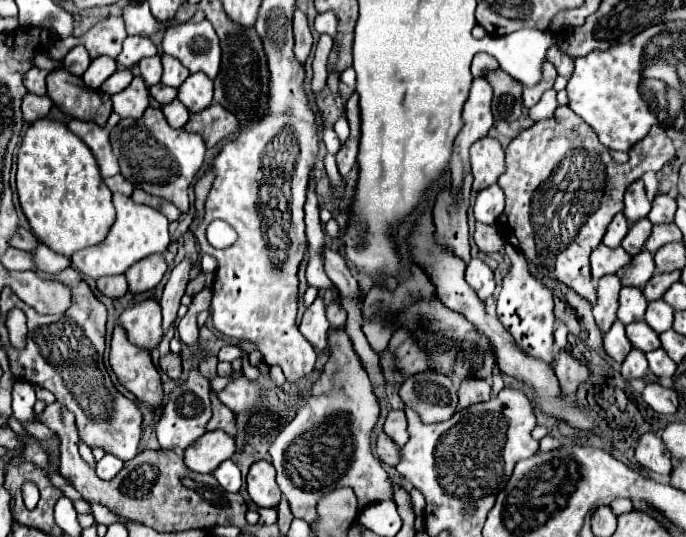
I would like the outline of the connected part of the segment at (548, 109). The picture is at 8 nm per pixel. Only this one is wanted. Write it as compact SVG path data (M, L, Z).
M552 88L552 90L546 90L546 92L542 94L540 102L538 102L532 110L528 110L528 114L530 114L530 118L536 122L536 120L550 118L552 112L554 112L554 108L558 108L558 100L556 100L556 92L554 92L554 88Z

